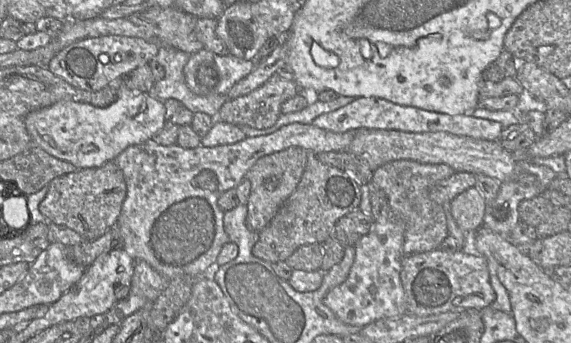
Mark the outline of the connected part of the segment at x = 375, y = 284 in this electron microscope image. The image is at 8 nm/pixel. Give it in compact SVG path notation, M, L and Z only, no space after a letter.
M390 211L385 223L375 222L369 233L355 244L355 259L348 278L330 290L323 302L343 323L364 327L383 318L397 318L407 313L406 297L401 283L402 247L405 222Z

